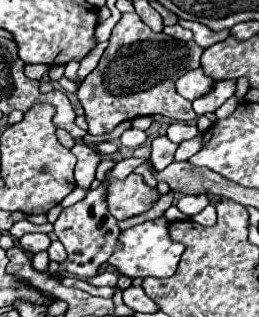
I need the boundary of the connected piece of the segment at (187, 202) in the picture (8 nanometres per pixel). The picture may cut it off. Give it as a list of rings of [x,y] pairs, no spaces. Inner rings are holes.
[[[184,195],[178,203],[176,203],[176,207],[182,211],[182,213],[186,213],[186,215],[196,215],[196,213],[200,213],[204,207],[208,205],[208,197],[206,195]]]

